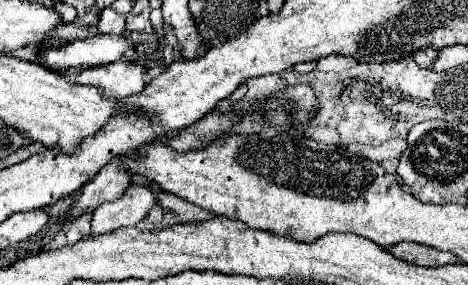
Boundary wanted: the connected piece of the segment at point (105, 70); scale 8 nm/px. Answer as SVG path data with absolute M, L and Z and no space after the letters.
M118 59L110 65L86 69L76 77L76 83L80 85L94 85L104 89L106 97L128 97L142 91L144 85L148 85L148 69L136 61Z

